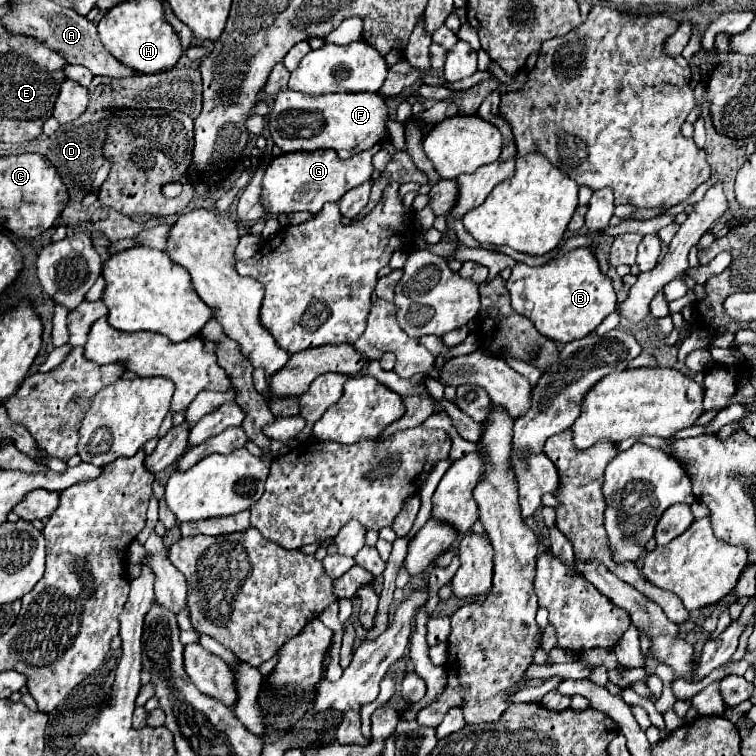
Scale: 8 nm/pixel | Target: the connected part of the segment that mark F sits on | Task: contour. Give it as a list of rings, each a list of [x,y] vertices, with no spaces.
[[[285,89],[277,93],[275,103],[271,107],[269,115],[269,131],[277,147],[287,151],[317,151],[317,149],[333,149],[341,159],[349,159],[357,155],[359,151],[371,149],[377,143],[383,143],[389,139],[387,131],[387,103],[381,95],[371,93],[329,93],[329,95],[305,95],[291,89]]]

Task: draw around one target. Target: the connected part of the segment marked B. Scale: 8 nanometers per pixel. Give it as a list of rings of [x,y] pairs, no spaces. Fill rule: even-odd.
[[[587,247],[565,253],[541,267],[517,263],[507,279],[507,289],[511,293],[513,309],[527,317],[541,335],[561,345],[593,333],[595,327],[617,307],[613,281],[601,271],[595,255]]]

